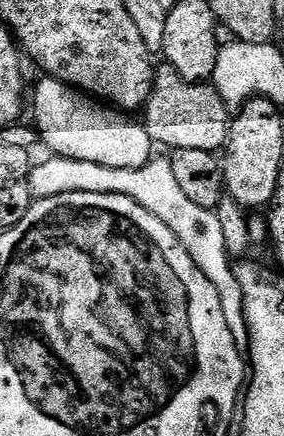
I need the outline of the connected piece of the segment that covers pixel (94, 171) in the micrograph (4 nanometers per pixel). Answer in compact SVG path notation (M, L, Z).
M56 155L41 161L29 170L27 184L34 198L40 199L55 193L114 193L127 195L135 199L135 203L142 205L151 215L155 215L183 243L187 255L211 279L211 287L219 291L219 303L223 306L223 319L227 319L227 327L231 327L231 339L235 339L235 347L239 347L242 355L249 351L249 328L243 311L243 291L235 279L234 262L229 256L227 247L223 243L223 227L219 224L216 212L199 207L199 203L191 203L187 195L179 191L175 183L175 175L171 175L171 163L168 159L150 159L138 169L116 169L103 167L99 163L87 163L83 159L67 159Z

